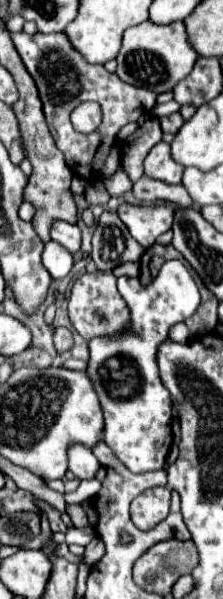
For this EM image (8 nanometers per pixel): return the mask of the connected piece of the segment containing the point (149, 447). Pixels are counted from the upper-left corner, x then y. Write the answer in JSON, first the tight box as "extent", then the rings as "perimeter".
{"extent":[88,261,200,473],"perimeter":[[[166,261],[150,285],[120,277],[118,291],[130,307],[132,325],[126,335],[98,337],[90,341],[88,375],[104,411],[104,443],[132,471],[146,473],[164,467],[172,445],[172,403],[156,365],[156,349],[168,337],[168,329],[188,319],[200,305],[198,287],[182,261]]]}

